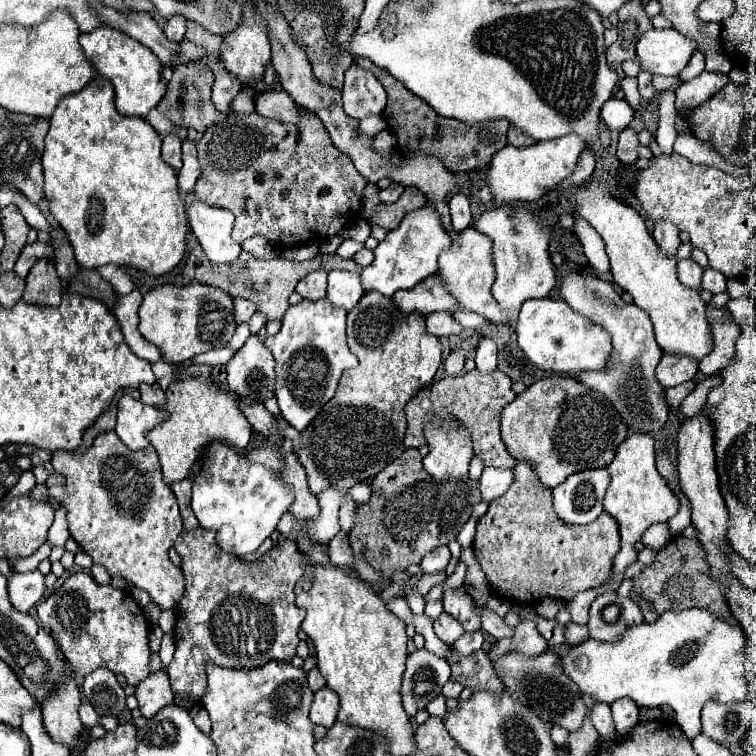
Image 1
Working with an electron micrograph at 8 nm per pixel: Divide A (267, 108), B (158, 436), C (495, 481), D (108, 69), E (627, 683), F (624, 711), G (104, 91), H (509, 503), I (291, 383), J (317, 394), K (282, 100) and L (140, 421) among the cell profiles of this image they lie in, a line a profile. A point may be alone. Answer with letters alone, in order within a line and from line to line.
A K
B
C
D
E
F
G
H
I J
L

